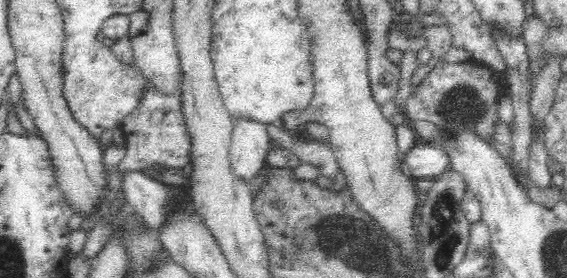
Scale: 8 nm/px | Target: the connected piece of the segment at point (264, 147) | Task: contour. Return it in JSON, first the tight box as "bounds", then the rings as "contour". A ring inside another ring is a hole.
{"bounds":[228,120,273,181],"contour":[[[236,120],[228,150],[229,167],[240,180],[252,181],[266,171],[267,157],[273,144],[266,125],[253,120]]]}

